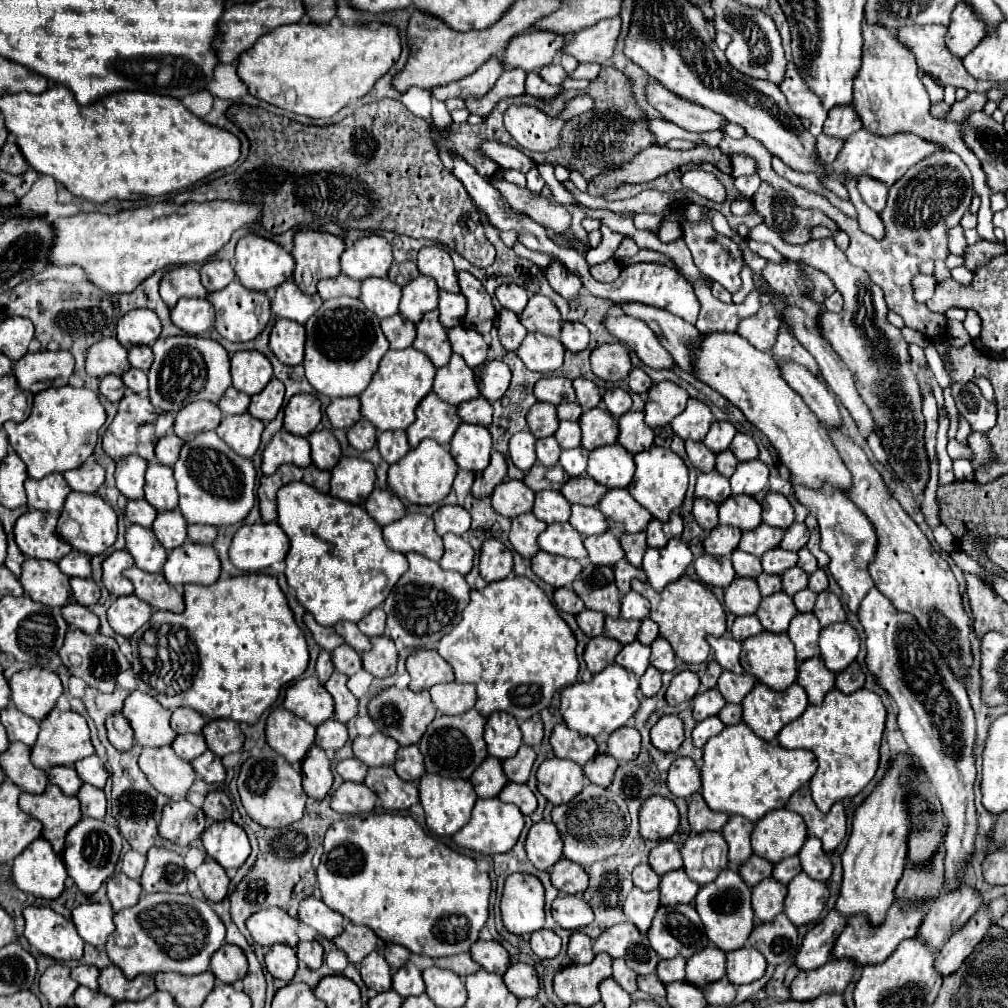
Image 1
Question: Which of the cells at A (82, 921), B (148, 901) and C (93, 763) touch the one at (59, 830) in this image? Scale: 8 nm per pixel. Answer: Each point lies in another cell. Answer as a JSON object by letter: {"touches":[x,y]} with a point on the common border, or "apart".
{"A":"apart","B":"apart","C":"apart"}

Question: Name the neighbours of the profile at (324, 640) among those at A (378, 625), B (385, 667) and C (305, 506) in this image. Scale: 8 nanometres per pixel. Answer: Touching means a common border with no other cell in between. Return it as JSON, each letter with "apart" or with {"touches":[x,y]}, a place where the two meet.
{"A":"apart","B":"apart","C":{"touches":[318,622]}}

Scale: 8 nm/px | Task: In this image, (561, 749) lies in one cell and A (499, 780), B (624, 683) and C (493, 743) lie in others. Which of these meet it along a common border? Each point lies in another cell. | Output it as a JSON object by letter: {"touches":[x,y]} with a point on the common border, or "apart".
{"A":"apart","B":{"touches":[577,730]},"C":"apart"}

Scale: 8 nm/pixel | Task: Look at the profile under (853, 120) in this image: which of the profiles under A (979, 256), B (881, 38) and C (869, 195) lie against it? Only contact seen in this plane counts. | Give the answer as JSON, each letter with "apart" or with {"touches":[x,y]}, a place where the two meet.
{"A":"apart","B":{"touches":[857,114]},"C":"apart"}

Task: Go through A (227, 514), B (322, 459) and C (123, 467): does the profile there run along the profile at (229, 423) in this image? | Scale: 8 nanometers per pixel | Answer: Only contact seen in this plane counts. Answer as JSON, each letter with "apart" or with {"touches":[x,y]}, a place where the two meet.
{"A":{"touches":[230,446]},"B":"apart","C":"apart"}

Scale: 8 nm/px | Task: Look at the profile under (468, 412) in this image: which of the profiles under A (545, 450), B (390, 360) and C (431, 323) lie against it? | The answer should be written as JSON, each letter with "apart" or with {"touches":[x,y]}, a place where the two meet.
{"A":"apart","B":"apart","C":"apart"}

